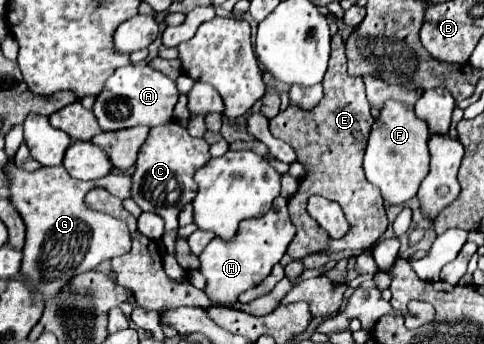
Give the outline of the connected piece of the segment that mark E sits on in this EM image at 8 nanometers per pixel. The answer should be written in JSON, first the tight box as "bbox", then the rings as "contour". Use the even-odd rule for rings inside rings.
{"bbox":[270,35,388,259],"contour":[[[340,35],[332,37],[330,63],[322,83],[324,97],[314,109],[302,111],[300,107],[290,105],[286,111],[278,113],[270,121],[272,135],[292,145],[298,155],[298,161],[306,169],[306,177],[300,179],[298,191],[288,199],[288,211],[296,227],[296,235],[286,251],[292,259],[304,259],[306,255],[312,253],[328,253],[328,251],[336,253],[344,249],[362,251],[374,245],[388,227],[384,201],[378,189],[374,189],[366,181],[362,169],[362,157],[368,145],[368,135],[374,119],[370,115],[370,105],[364,95],[364,81],[358,77],[350,77],[346,73],[344,41]],[[310,195],[322,195],[326,199],[332,199],[344,209],[344,215],[350,223],[350,231],[342,239],[334,241],[332,237],[328,237],[306,213],[306,201]]]}

